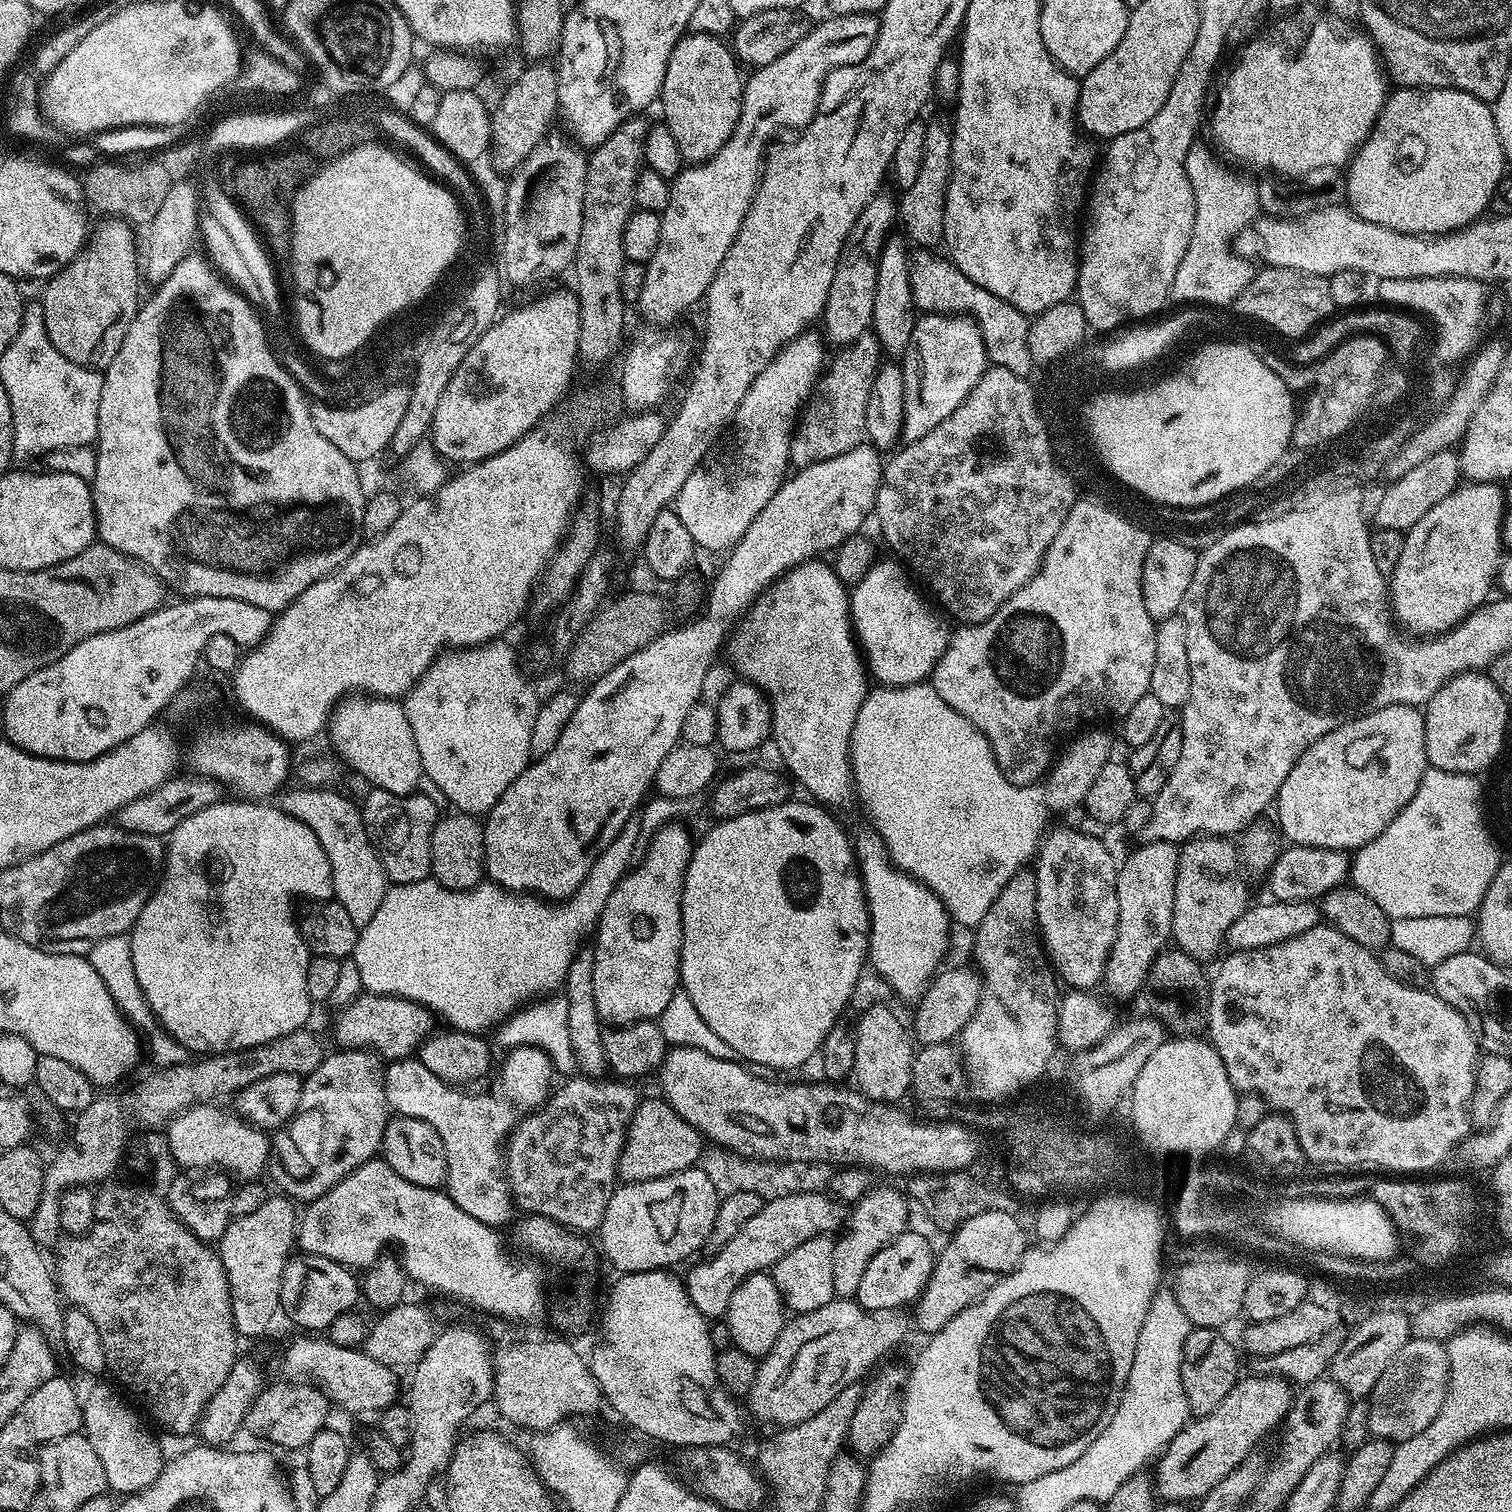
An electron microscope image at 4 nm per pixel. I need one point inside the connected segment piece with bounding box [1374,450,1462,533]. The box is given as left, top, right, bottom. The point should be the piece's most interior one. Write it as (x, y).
(1405, 500)

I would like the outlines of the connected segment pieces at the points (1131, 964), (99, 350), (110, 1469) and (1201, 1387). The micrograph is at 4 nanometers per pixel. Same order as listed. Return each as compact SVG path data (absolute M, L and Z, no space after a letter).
M1150 840L1139 846L1141 848L1134 849L1118 868L1117 934L1102 979L1102 987L1113 1001L1128 1000L1139 988L1141 991L1145 987L1154 958L1172 940L1174 882L1180 849L1161 840Z
M115 218L101 221L97 228L95 225L91 229L86 247L45 283L49 284L42 297L46 334L58 354L93 370L110 366L142 303L142 264L138 254L136 258L133 225Z
M115 1387L112 1388L96 1388L89 1396L83 1397L82 1432L102 1461L108 1488L113 1493L120 1492L119 1494L141 1492L146 1490L146 1486L150 1486L150 1482L154 1482L154 1478L158 1478L158 1474L165 1466L166 1456L160 1453L159 1442L148 1433L147 1426L140 1421L141 1413L139 1411L136 1413L123 1400L125 1397Z
M1192 1328L1184 1342L1180 1378L1182 1390L1186 1394L1188 1411L1193 1417L1209 1416L1214 1406L1218 1406L1218 1402L1222 1402L1222 1398L1230 1394L1241 1375L1236 1348L1223 1336L1224 1334L1223 1331L1214 1328Z

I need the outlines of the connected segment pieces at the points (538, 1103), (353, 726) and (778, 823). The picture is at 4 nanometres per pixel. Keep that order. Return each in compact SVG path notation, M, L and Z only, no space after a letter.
M513 1047L507 1054L492 1092L472 1092L476 1090L447 1084L438 1074L426 1070L418 1058L393 1060L384 1070L389 1109L398 1116L430 1122L438 1130L438 1138L442 1138L446 1150L446 1191L450 1199L462 1206L470 1218L493 1226L511 1225L514 1220L514 1201L504 1174L502 1145L528 1113L544 1105L554 1077L551 1058L542 1049Z
M367 694L345 696L332 711L326 736L336 747L335 755L362 779L369 780L372 788L410 796L419 789L416 787L420 780L422 784L424 767L418 758L418 742L414 742L414 730L410 730L410 722L399 699Z
M790 798L784 804L778 806L770 806L762 810L754 810L746 814L738 814L729 820L721 820L713 823L713 828L705 834L704 837L699 837L698 843L693 847L692 857L688 863L688 869L684 875L684 889L680 895L682 902L682 950L680 951L680 988L688 995L690 1002L694 1002L694 1007L698 1009L698 1014L702 1014L702 1019L706 1021L706 1026L710 1026L710 1030L714 1030L714 1034L718 1034L718 1038L722 1038L722 1042L726 1042L726 1046L730 1046L733 1050L738 1050L740 1060L748 1064L757 1064L758 1066L770 1066L787 1070L787 1068L800 1068L812 1055L814 1057L819 1053L820 1046L827 1036L827 1032L834 1022L839 1017L840 1013L845 1011L848 999L852 996L852 991L856 988L856 983L860 980L860 971L866 968L868 958L868 903L864 897L864 884L860 881L860 870L858 861L854 851L853 841L850 836L844 833L844 828L835 820L833 813L827 807L821 806L816 802L809 802L807 799L796 800Z

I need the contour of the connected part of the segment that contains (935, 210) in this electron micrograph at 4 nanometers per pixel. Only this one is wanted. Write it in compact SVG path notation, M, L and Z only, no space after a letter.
M947 123L928 124L926 150L922 150L922 167L918 178L910 187L903 189L898 200L898 220L904 223L903 235L913 245L929 250L935 249L944 239L944 195L952 169L952 134Z

